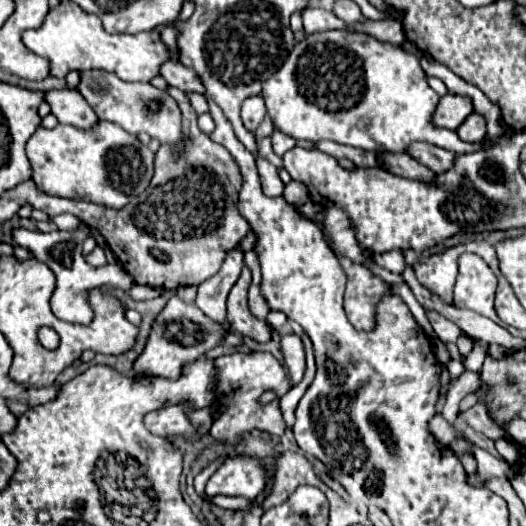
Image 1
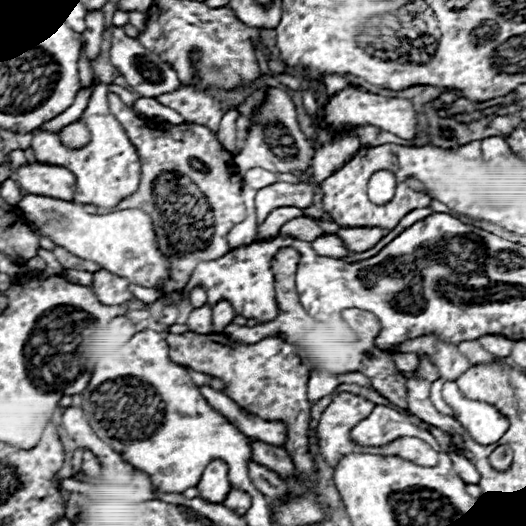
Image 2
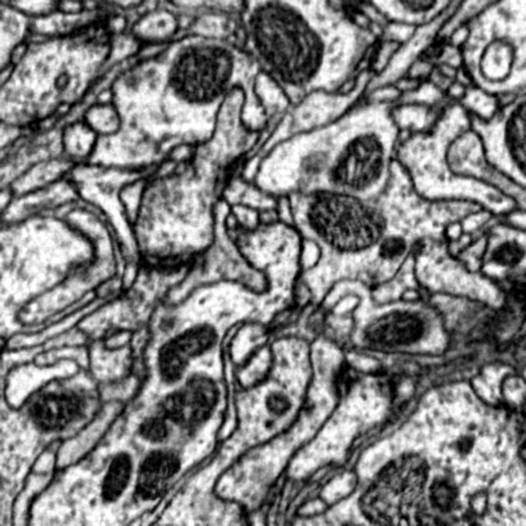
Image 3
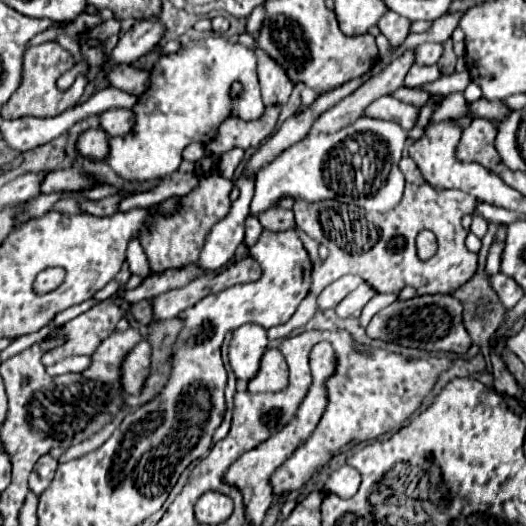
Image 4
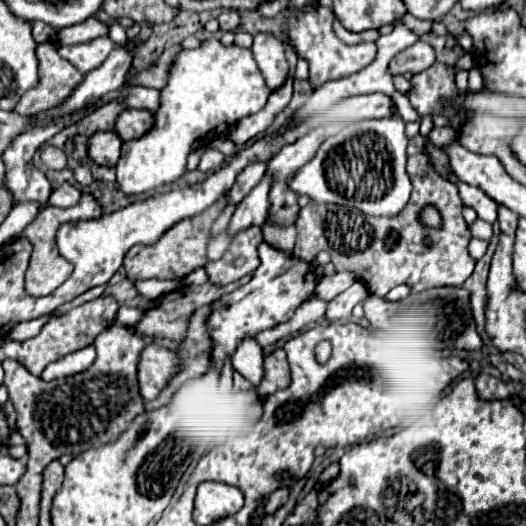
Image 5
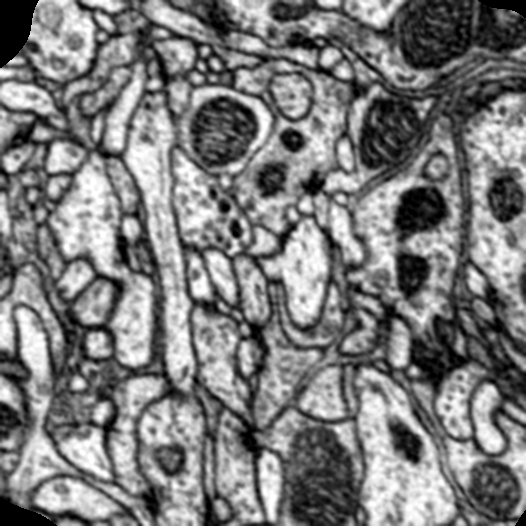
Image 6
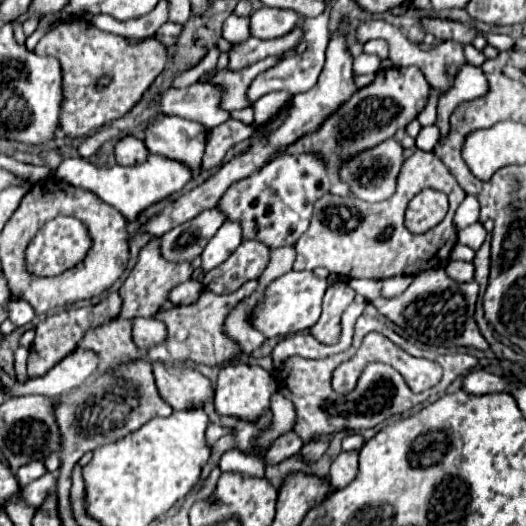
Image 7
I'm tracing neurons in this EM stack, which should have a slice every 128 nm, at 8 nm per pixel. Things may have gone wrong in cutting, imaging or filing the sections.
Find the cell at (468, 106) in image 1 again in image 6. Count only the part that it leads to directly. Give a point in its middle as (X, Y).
(92, 309)

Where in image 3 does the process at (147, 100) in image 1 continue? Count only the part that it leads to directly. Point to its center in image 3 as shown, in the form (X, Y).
(310, 162)

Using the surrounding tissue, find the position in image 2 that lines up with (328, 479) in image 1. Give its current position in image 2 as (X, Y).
(485, 220)

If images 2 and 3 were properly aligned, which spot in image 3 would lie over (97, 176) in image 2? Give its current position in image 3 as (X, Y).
(418, 157)

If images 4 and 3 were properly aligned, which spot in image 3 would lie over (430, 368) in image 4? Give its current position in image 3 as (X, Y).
(430, 368)

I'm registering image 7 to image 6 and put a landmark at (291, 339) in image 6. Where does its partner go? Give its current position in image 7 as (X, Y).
(207, 322)

